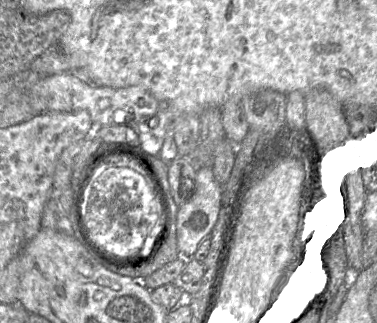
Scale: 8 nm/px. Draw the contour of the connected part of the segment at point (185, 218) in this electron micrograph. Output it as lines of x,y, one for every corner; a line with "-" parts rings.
198,167
196,191
184,208
179,208
178,230
181,257
195,256
218,219
222,206
222,187
216,181
212,167

